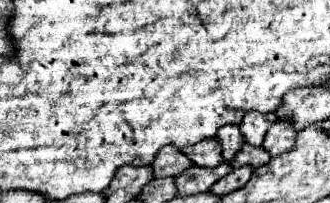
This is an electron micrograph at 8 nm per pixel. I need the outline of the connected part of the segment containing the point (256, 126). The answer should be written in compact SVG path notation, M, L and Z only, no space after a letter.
M248 111L240 123L240 131L246 139L246 143L250 145L262 145L264 135L268 131L268 127L274 123L276 113L258 113L258 111Z

